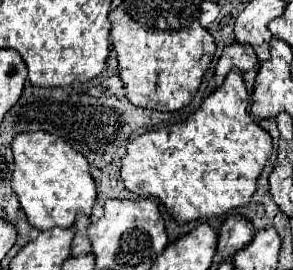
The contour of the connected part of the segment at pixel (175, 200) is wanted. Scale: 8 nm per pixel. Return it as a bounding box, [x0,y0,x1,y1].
[120,71,272,225]

